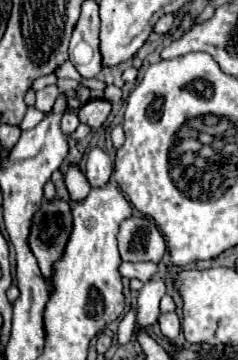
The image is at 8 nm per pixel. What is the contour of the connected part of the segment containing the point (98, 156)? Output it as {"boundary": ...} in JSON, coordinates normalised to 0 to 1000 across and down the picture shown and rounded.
{"boundary":[[[387,408],[361,431],[361,469],[353,469],[370,503],[387,519],[437,519],[471,486],[471,447],[462,436],[420,414]]]}

